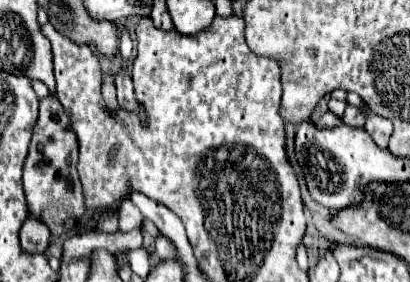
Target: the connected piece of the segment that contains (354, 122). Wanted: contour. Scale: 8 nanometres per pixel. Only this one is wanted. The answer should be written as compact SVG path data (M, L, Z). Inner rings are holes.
M348 105L348 107L346 107L346 111L344 111L342 121L344 121L344 125L348 125L348 127L362 129L362 127L364 127L364 123L366 123L366 117L364 117L364 115L362 115L362 113L360 113L356 107Z

